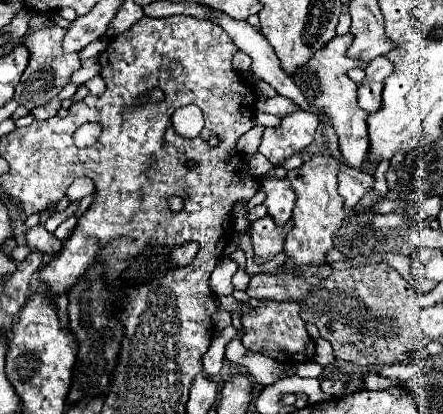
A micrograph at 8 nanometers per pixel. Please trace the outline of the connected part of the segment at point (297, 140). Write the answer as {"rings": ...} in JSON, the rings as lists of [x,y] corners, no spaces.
{"rings":[[[295,111],[281,119],[281,125],[267,127],[259,153],[263,153],[271,163],[281,165],[289,155],[305,149],[313,141],[313,133],[319,125],[317,115],[309,111]]]}

